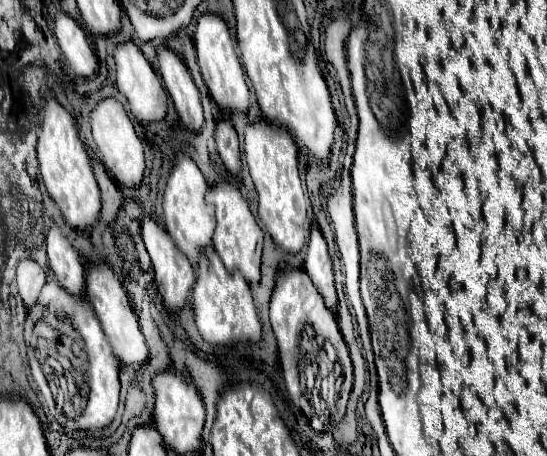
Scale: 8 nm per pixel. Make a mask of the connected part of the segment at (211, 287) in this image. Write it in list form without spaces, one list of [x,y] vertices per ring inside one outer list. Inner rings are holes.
[[[208,247],[200,253],[198,261],[198,277],[192,291],[192,307],[196,317],[196,327],[200,335],[212,345],[230,345],[234,341],[260,341],[260,319],[256,315],[256,307],[252,301],[250,287],[242,273],[228,273],[218,253]]]

